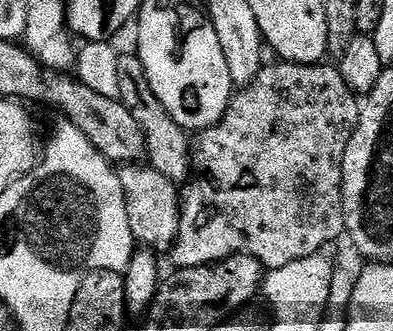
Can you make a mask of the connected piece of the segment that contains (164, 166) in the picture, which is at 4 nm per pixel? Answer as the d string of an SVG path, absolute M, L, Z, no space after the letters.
M121 54L118 58L118 94L126 110L130 110L138 126L142 126L142 134L146 134L146 160L150 167L158 170L158 174L166 174L166 178L171 180L187 181L194 172L189 133L170 118L166 106L158 102L158 94L150 90L150 78L146 78L146 66L142 66L139 55Z

